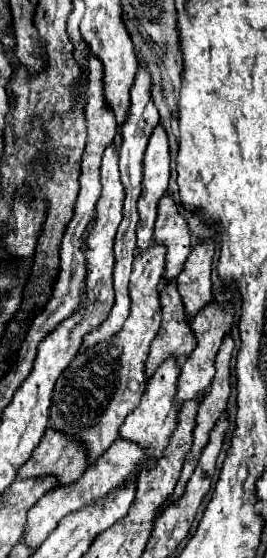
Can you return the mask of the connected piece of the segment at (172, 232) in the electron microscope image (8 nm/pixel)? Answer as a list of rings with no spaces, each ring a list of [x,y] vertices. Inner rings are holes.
[[[167,193],[161,199],[159,211],[157,211],[157,223],[155,223],[155,245],[163,245],[167,249],[167,265],[163,281],[175,281],[179,273],[183,271],[183,265],[187,261],[187,255],[191,253],[191,235],[185,217],[179,213],[173,197]]]

